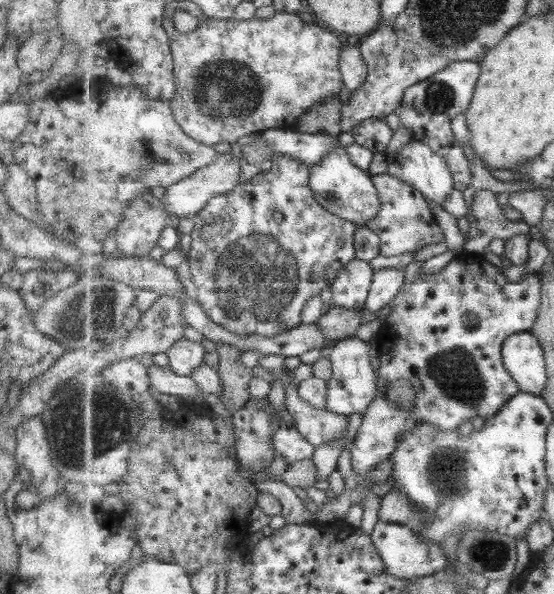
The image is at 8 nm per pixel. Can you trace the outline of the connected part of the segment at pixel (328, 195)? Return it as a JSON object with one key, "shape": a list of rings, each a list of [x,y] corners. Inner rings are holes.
{"shape":[[[344,146],[335,147],[324,158],[323,163],[312,166],[311,188],[320,205],[360,228],[376,219],[383,208],[373,176],[352,163],[350,154]]]}

